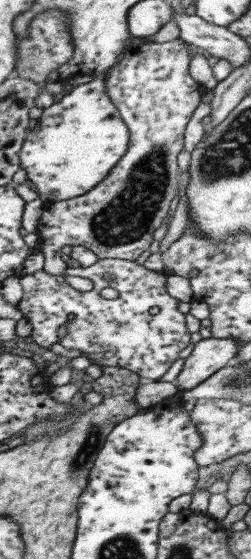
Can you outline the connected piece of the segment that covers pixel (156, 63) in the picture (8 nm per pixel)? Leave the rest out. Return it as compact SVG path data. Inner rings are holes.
M179 39L166 43L146 40L142 45L128 47L121 61L107 70L104 77L105 94L119 112L128 129L125 155L115 163L109 175L79 197L44 204L37 226L37 250L44 259L42 270L59 275L66 268L59 249L63 245L80 245L90 249L99 259L134 262L153 240L153 231L160 226L178 187L179 169L176 157L183 145L183 130L191 113L199 105L204 88L189 76L189 53Z

